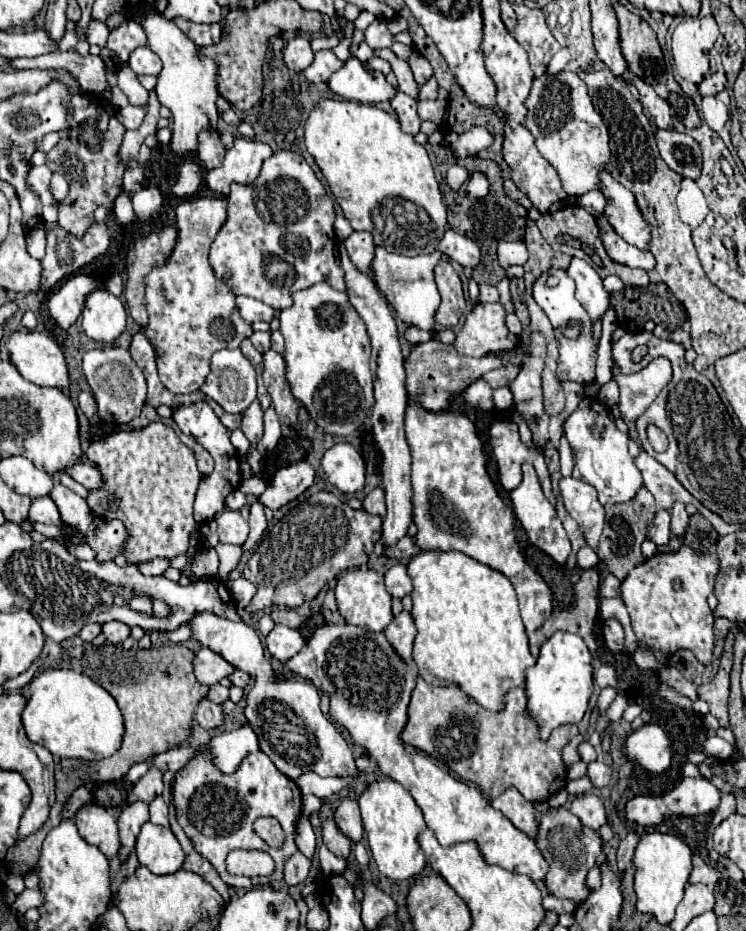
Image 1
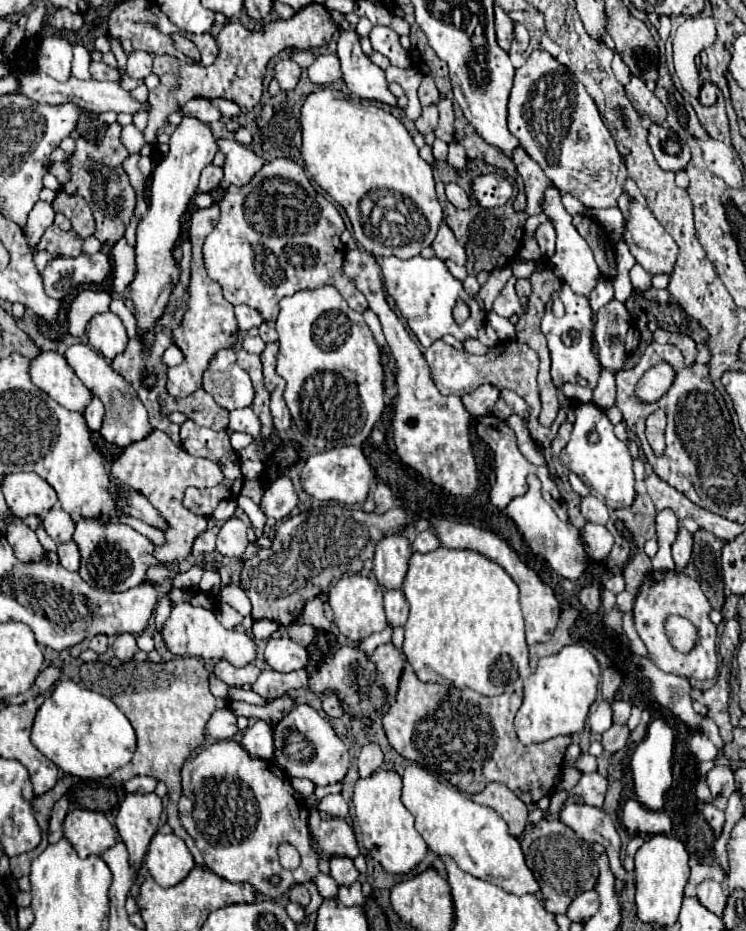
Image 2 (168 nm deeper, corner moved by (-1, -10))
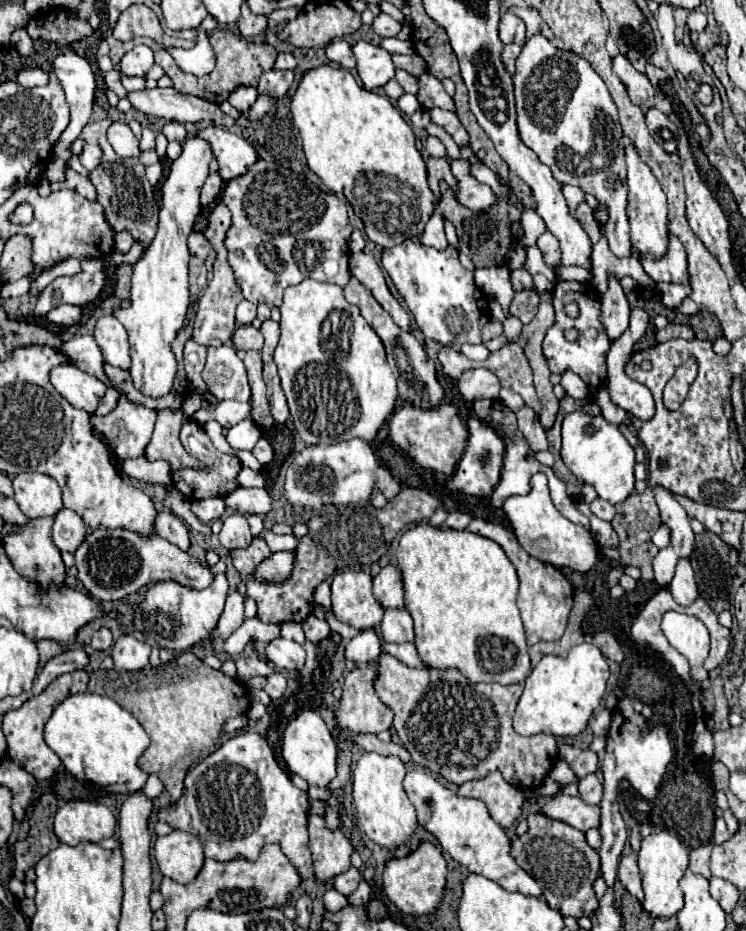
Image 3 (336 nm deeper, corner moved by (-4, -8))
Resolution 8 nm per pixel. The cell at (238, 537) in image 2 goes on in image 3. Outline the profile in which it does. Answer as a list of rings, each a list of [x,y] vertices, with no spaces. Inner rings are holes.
[[[239,512],[231,514],[225,518],[223,528],[219,532],[219,542],[227,550],[237,550],[237,548],[247,548],[251,544],[251,530],[247,524],[247,518]]]

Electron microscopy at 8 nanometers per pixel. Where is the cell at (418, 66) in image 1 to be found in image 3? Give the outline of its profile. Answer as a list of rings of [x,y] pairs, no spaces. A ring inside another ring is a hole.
[[[425,72],[419,76],[419,92],[417,100],[423,108],[443,108],[443,110],[455,110],[453,98],[445,92],[441,80],[437,80],[433,74]]]

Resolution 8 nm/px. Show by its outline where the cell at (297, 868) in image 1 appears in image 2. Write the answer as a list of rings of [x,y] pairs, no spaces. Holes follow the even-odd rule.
[[[304,884],[302,886],[294,886],[290,890],[290,902],[296,902],[300,906],[306,906],[310,902],[310,894],[308,894],[308,890],[306,890]]]

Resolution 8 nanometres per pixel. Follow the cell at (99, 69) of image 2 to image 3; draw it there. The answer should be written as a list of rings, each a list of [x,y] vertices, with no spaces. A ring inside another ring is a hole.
[[[111,70],[111,72],[107,72],[105,74],[105,84],[107,84],[107,88],[111,88],[119,98],[123,98],[125,96],[125,88],[121,86],[121,80],[119,80],[119,72],[117,70]]]

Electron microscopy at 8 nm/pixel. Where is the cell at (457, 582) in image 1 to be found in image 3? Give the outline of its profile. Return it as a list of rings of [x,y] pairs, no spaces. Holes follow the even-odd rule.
[[[421,522],[409,528],[397,548],[397,566],[403,572],[405,608],[415,620],[415,648],[427,668],[457,668],[471,682],[523,684],[531,672],[525,630],[515,604],[519,580],[499,544],[467,530],[441,530]]]

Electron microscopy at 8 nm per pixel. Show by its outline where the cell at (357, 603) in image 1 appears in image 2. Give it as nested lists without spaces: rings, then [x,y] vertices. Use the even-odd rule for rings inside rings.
[[[352,574],[352,576],[342,576],[328,592],[330,596],[330,606],[334,612],[334,624],[338,630],[348,638],[348,640],[362,640],[374,632],[382,632],[386,628],[386,616],[384,616],[384,604],[382,596],[384,590],[374,582],[374,578]]]

